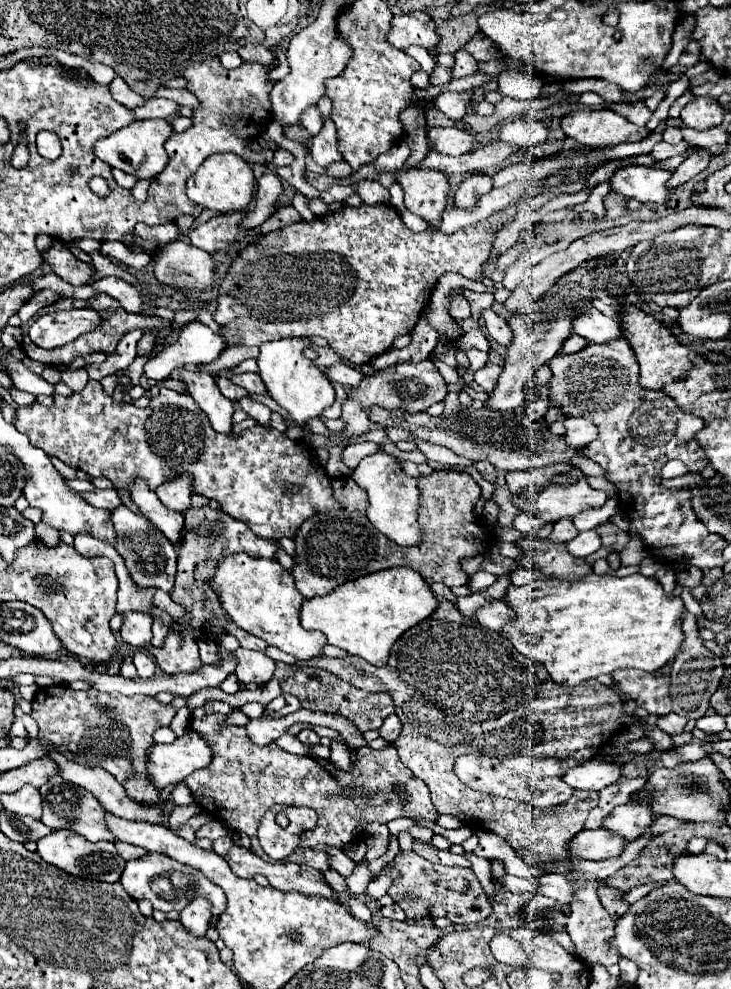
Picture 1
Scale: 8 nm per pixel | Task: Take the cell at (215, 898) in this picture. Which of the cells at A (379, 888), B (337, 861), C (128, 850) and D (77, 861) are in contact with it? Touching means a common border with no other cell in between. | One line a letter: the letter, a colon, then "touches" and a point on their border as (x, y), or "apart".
A: apart
B: apart
C: touches (137, 857)
D: touches (122, 871)

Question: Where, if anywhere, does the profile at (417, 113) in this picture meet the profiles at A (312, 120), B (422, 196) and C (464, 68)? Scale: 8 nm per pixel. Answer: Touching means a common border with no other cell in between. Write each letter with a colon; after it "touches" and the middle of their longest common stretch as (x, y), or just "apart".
A: apart
B: touches (408, 167)
C: apart

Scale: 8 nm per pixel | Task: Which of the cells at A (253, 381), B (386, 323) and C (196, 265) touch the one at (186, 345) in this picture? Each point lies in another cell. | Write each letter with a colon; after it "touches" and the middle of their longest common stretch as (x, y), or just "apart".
A: apart
B: touches (222, 338)
C: apart

